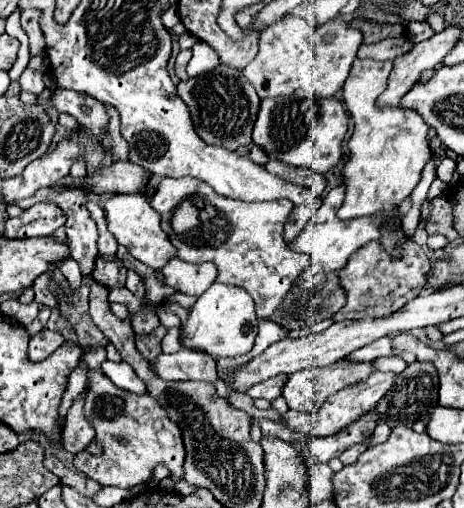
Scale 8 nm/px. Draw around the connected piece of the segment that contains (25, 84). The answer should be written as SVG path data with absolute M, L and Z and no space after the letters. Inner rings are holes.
M26 68L22 78L20 78L20 86L22 90L28 90L32 94L42 94L44 92L44 82L42 82L42 74L44 70L32 70L32 68Z

